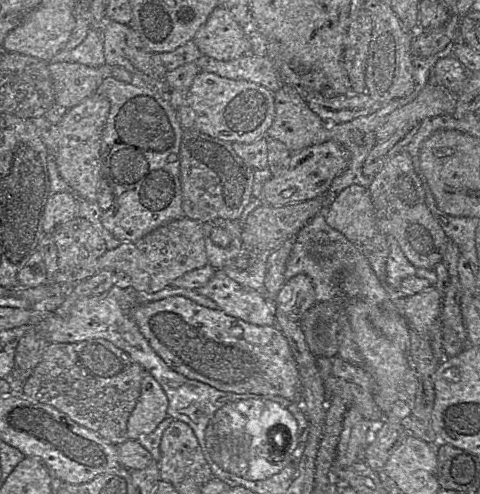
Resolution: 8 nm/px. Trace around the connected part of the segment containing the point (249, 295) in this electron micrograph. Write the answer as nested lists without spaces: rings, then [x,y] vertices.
[[[222,268],[214,270],[211,279],[195,289],[197,294],[213,300],[229,316],[259,326],[276,325],[275,306],[264,291],[239,285]]]

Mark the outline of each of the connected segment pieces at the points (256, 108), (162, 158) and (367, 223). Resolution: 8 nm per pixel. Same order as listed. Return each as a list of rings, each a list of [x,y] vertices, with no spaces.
[[[200,71],[187,91],[187,105],[194,112],[194,128],[209,136],[231,143],[253,143],[263,137],[274,118],[274,94],[246,80],[233,80]]]
[[[108,77],[98,86],[95,93],[101,94],[108,98],[110,102],[110,111],[106,121],[106,125],[102,134],[101,149],[100,149],[100,162],[102,177],[109,182],[109,185],[113,191],[113,202],[110,207],[102,211],[101,223],[116,239],[121,242],[136,241],[157,227],[166,224],[175,219],[184,217],[182,209],[182,193],[181,193],[181,182],[180,182],[180,143],[182,138],[183,129],[178,120],[176,110],[172,108],[168,96],[161,95],[153,89],[146,86],[136,86],[133,84],[119,81],[113,77]]]
[[[358,184],[343,189],[323,213],[330,227],[359,248],[378,231],[369,189]]]

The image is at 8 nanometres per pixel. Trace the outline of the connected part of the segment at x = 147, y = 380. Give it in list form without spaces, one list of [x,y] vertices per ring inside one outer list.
[[[145,370],[137,404],[127,423],[127,438],[137,440],[167,417],[168,399],[161,385]]]

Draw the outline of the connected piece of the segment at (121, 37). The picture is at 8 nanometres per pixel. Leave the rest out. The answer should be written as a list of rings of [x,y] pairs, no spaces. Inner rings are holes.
[[[106,20],[103,25],[103,47],[105,64],[120,66],[132,75],[138,71],[125,54],[126,33],[129,24],[121,24],[112,20]]]

